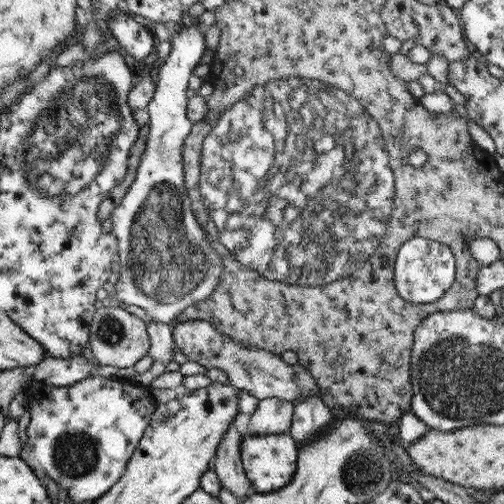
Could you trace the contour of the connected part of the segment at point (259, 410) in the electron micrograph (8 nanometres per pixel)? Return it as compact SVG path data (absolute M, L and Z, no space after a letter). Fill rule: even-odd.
M263 398L258 401L247 427L247 436L280 435L292 424L293 402L281 398Z

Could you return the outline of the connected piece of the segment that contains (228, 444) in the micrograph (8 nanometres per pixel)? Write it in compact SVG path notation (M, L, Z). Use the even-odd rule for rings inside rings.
M234 418L228 432L220 440L214 458L214 470L219 473L224 488L230 490L239 502L248 498L247 492L251 488L251 481L248 480L246 469L243 467L243 440Z

